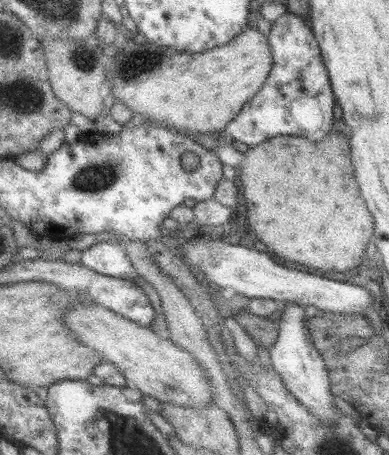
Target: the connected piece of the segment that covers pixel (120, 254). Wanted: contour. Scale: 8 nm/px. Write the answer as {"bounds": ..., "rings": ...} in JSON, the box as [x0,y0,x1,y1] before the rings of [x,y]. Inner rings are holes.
{"bounds":[81,240,139,281],"rings":[[[110,240],[84,249],[81,254],[81,266],[94,270],[94,272],[130,281],[139,275],[136,268],[132,266],[126,250],[120,244],[114,244]]]}

